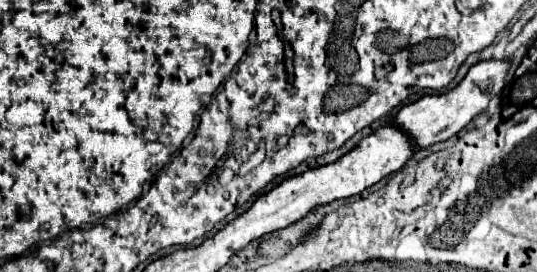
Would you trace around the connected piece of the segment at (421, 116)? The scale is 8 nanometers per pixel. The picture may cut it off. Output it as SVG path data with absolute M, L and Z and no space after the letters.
M487 59L487 61L479 61L475 63L465 79L449 89L447 93L437 93L437 95L425 95L421 97L419 101L415 103L409 103L405 105L393 119L393 123L397 127L401 127L403 131L407 131L413 141L417 143L419 149L423 147L429 147L433 143L439 143L439 141L447 141L449 137L457 135L475 115L479 115L481 111L487 109L489 101L501 93L501 89L505 87L505 79L507 79L507 73L511 71L511 61L509 59Z

